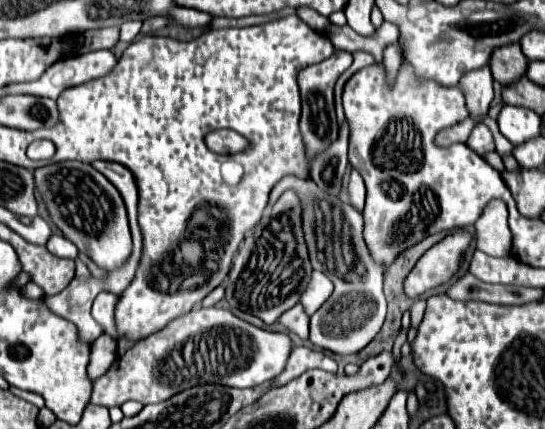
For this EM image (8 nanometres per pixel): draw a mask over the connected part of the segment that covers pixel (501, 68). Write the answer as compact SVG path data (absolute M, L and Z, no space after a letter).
M517 42L509 44L509 46L499 46L497 50L493 50L491 60L489 60L493 78L503 86L521 78L527 72L527 64L529 64L529 60L525 58L525 54L521 52L521 46Z

